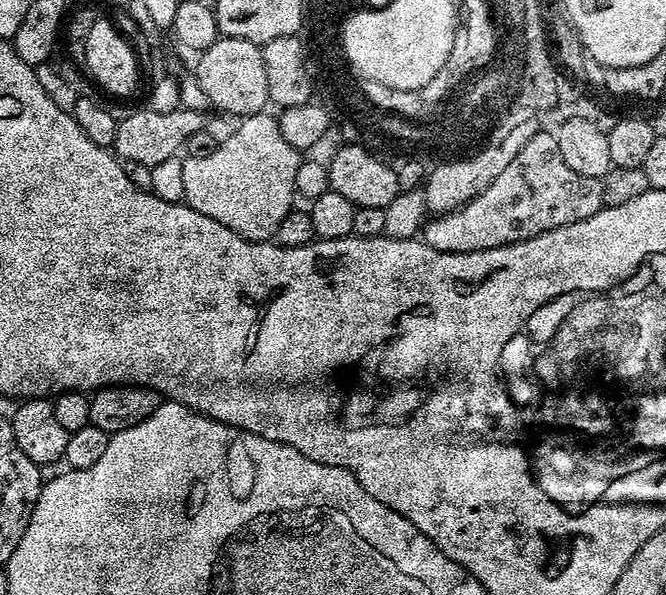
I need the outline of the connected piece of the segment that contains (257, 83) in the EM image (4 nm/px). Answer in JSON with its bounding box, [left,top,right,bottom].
[194,36,269,118]

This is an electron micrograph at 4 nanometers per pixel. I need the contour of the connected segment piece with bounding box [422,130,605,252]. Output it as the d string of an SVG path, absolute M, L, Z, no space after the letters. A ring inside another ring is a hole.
M540 130L522 146L518 158L463 208L425 219L422 239L443 252L490 250L546 234L558 226L575 225L603 207L601 181L574 174L558 151L555 135Z

